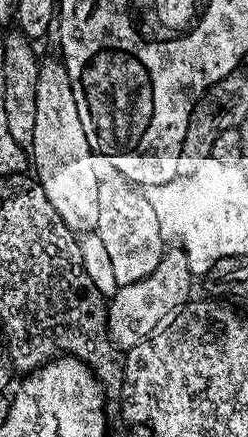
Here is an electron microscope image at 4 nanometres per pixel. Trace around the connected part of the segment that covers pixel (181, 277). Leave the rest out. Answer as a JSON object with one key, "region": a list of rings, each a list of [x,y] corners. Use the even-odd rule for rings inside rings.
{"region":[[[169,250],[162,256],[159,266],[155,266],[155,270],[147,274],[147,278],[134,284],[118,287],[116,294],[107,304],[109,309],[107,327],[112,343],[118,349],[128,350],[134,348],[140,340],[148,340],[170,317],[185,307],[190,299],[189,291],[193,288],[193,279],[195,279],[195,273],[192,264],[189,264],[187,260],[185,251]]]}

